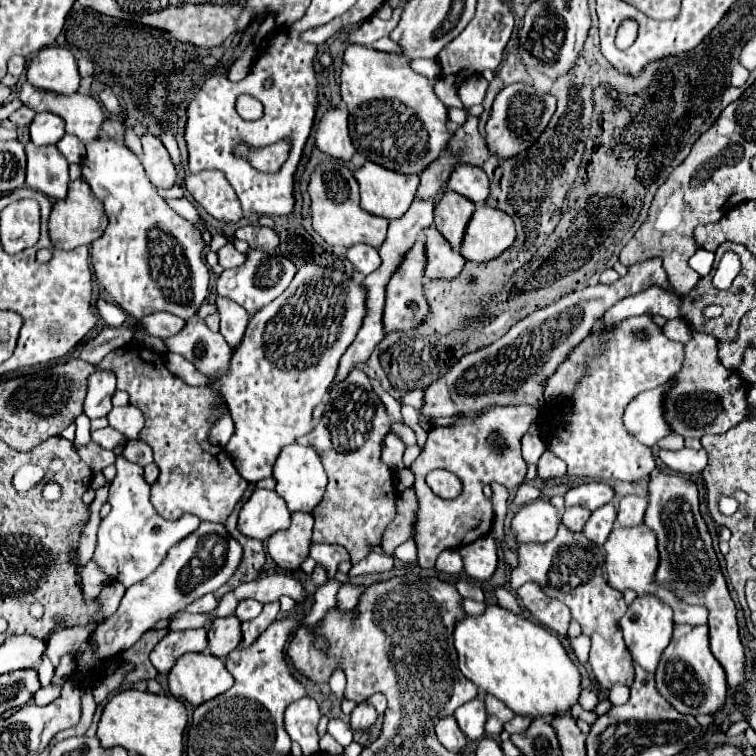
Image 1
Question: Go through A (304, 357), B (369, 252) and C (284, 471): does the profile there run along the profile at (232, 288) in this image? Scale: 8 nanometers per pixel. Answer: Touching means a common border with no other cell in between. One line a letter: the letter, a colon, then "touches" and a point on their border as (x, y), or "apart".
A: touches (279, 294)
B: apart
C: apart

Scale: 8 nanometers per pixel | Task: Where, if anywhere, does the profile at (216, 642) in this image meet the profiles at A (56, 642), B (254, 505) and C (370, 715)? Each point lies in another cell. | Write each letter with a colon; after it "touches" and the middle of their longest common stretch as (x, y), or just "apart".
A: apart
B: apart
C: apart

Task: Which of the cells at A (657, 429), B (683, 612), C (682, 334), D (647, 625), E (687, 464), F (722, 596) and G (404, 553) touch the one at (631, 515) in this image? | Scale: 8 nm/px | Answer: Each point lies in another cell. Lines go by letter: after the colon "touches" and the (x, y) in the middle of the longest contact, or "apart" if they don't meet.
A: apart
B: touches (628, 527)
C: apart
D: apart
E: apart
F: touches (645, 509)
G: apart

